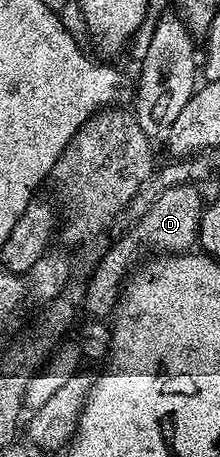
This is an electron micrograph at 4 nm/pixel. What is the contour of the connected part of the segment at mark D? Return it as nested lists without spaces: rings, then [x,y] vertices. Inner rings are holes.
[[[178,184],[162,188],[152,202],[137,220],[136,224],[104,254],[97,264],[90,282],[85,285],[83,309],[86,308],[91,317],[109,317],[118,304],[122,283],[129,272],[139,263],[138,258],[150,248],[152,252],[187,253],[199,241],[201,212],[204,199],[197,185]]]

